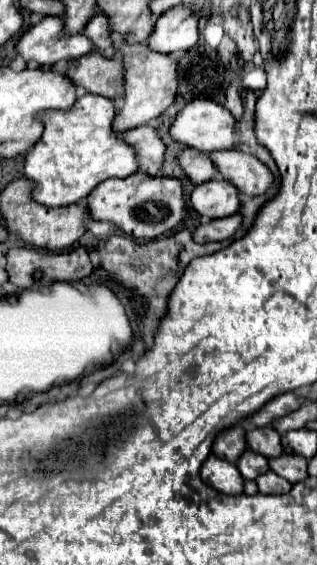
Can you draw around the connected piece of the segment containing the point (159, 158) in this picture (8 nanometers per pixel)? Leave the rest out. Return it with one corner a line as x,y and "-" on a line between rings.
138,126
124,132
124,140
136,148
140,170
148,172
150,176
160,176
166,156
166,144
158,130
154,126

